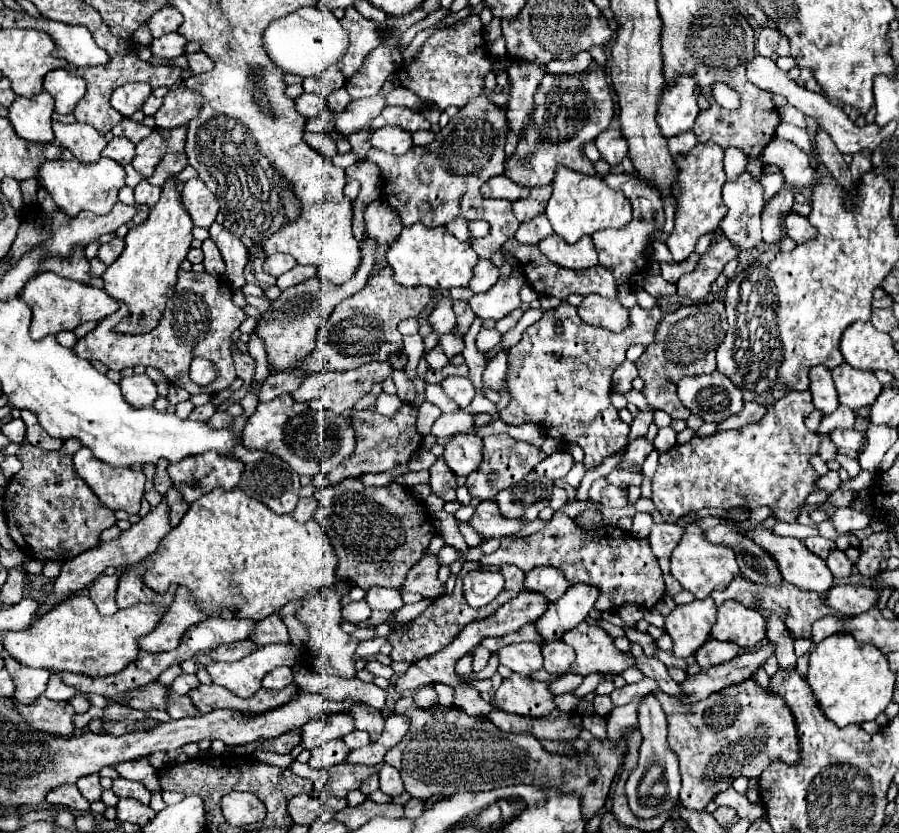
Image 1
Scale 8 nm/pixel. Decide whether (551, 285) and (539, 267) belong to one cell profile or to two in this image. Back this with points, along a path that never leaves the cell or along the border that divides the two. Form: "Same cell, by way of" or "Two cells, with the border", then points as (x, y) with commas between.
Same cell, by way of (550, 274)

